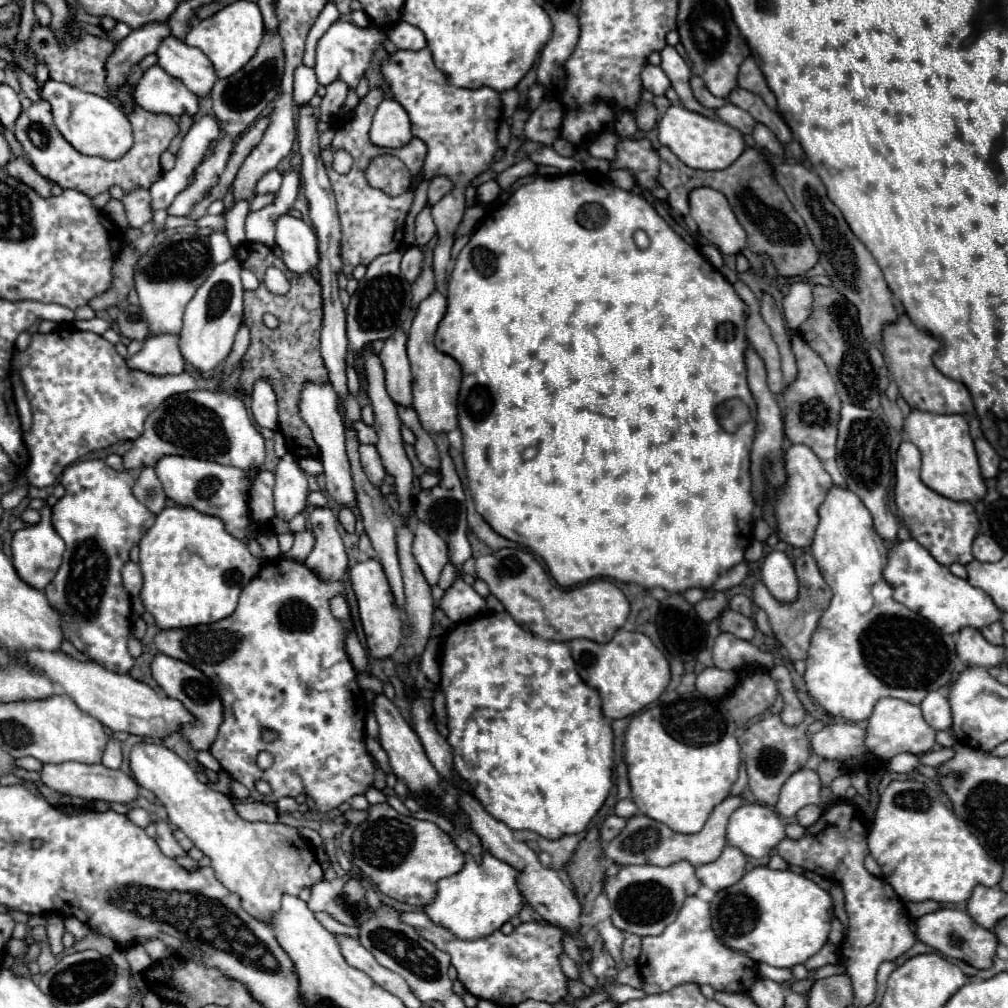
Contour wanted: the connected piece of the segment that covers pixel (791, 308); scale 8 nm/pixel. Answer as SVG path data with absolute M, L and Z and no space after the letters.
M803 281L793 283L789 295L783 299L783 311L791 331L797 331L797 327L811 315L811 305L813 305L811 285Z

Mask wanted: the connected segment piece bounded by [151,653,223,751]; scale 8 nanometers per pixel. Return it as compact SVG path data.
M159 653L153 659L151 671L153 671L153 679L159 683L159 687L169 697L179 697L179 701L183 701L183 705L187 705L187 709L191 709L191 713L195 713L195 717L199 717L199 725L191 725L191 729L183 729L183 735L187 735L187 739L191 741L191 745L195 749L199 749L199 751L211 749L211 745L217 739L219 725L223 723L223 703L221 703L221 697L219 697L213 681L205 673L195 669L193 665L187 665L179 659L167 657L163 653Z

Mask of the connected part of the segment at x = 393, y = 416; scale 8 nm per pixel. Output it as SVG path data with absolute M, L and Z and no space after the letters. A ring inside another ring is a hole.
M365 343L365 347L361 349L361 357L363 357L363 367L365 367L365 377L367 377L367 395L371 399L373 411L375 411L375 431L379 435L377 441L377 451L383 459L383 465L387 469L387 473L391 473L395 477L395 487L397 487L397 495L401 499L401 511L407 517L409 509L411 509L411 481L413 481L413 467L405 455L403 449L403 439L401 439L401 419L397 415L397 403L389 397L387 387L385 387L385 371L381 365L379 355L371 349L371 343Z

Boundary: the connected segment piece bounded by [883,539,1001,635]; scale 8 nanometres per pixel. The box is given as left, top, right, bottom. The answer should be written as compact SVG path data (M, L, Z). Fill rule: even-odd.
M915 539L891 543L887 557L889 557L889 563L883 571L883 577L893 587L895 591L893 597L905 607L909 607L911 611L929 619L943 633L953 635L965 627L983 629L1001 619L999 607L993 603L993 599L987 593L983 593L981 589L975 589L965 579L955 577L949 571L949 567L939 565L927 553L927 549L923 549Z

